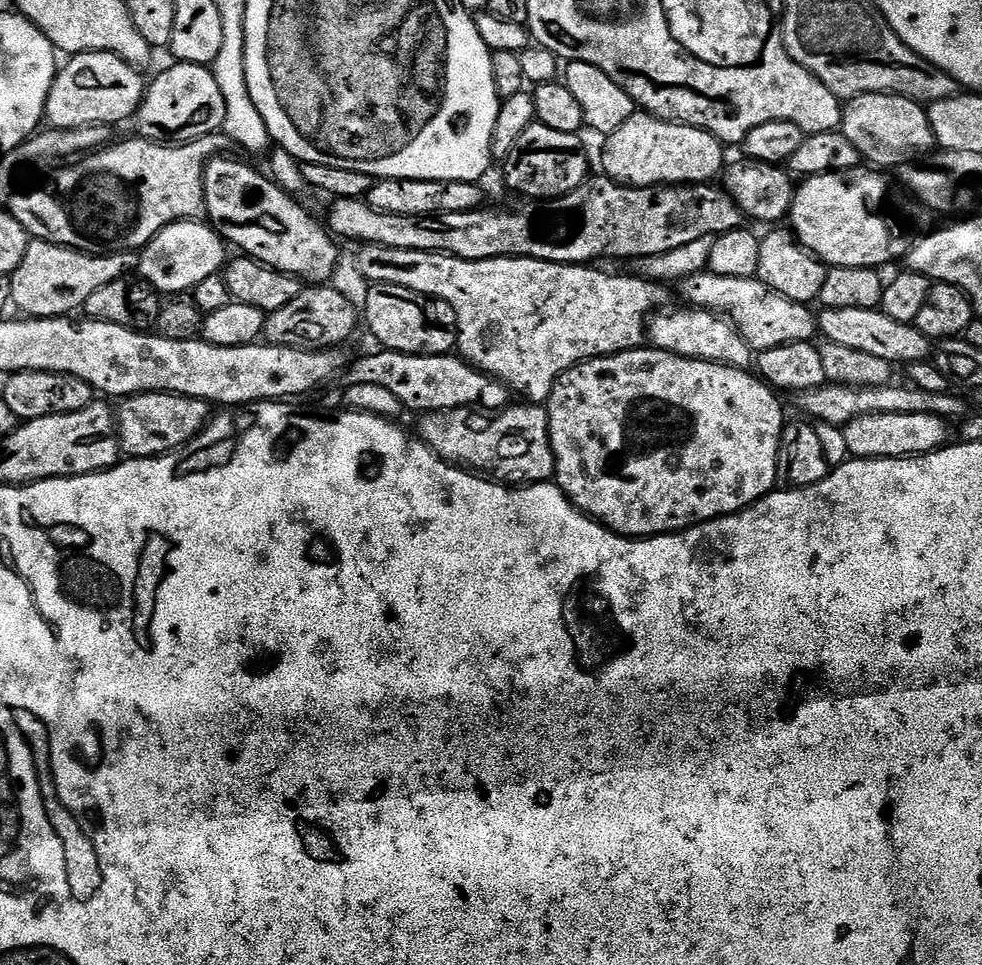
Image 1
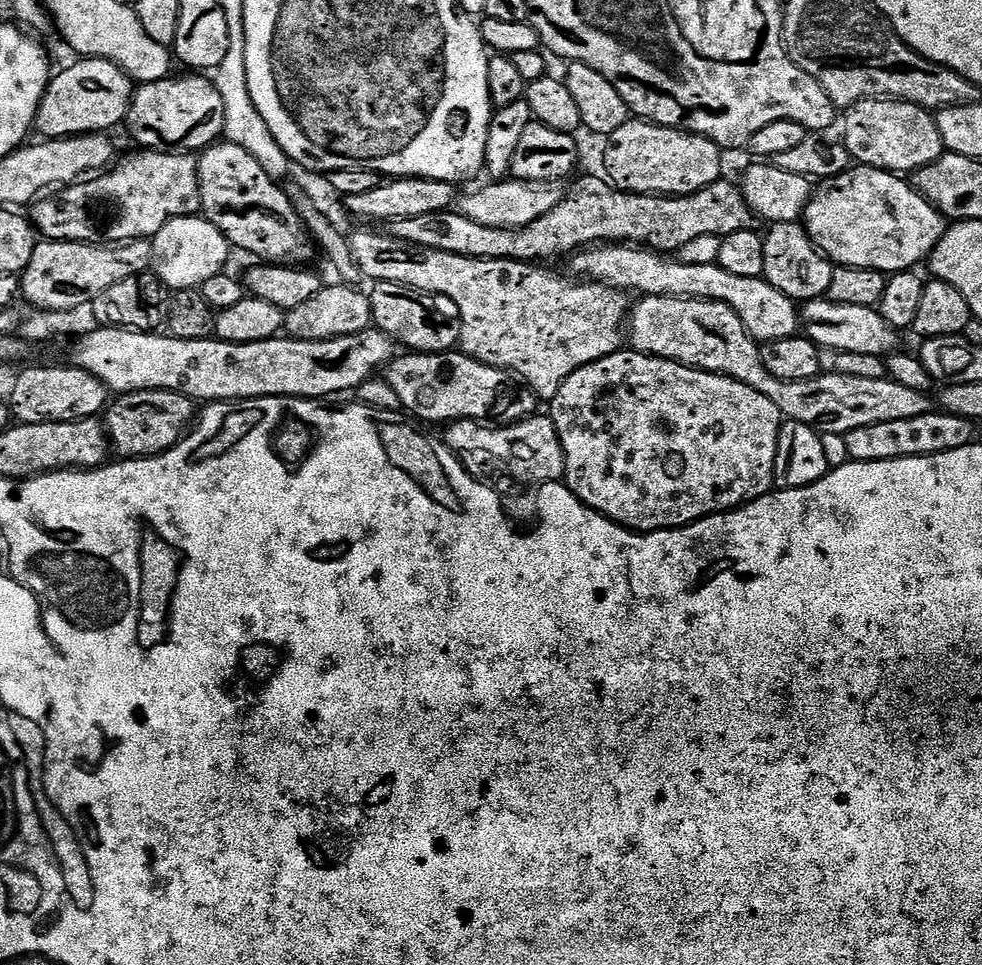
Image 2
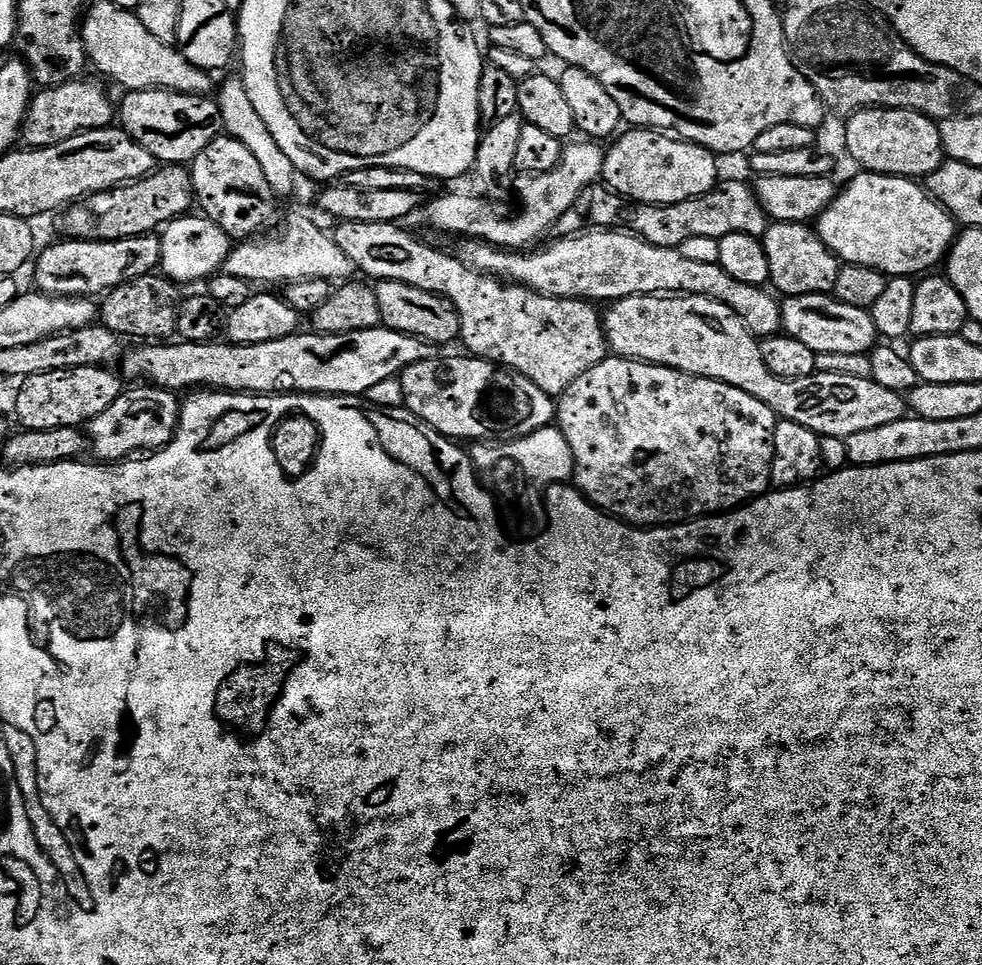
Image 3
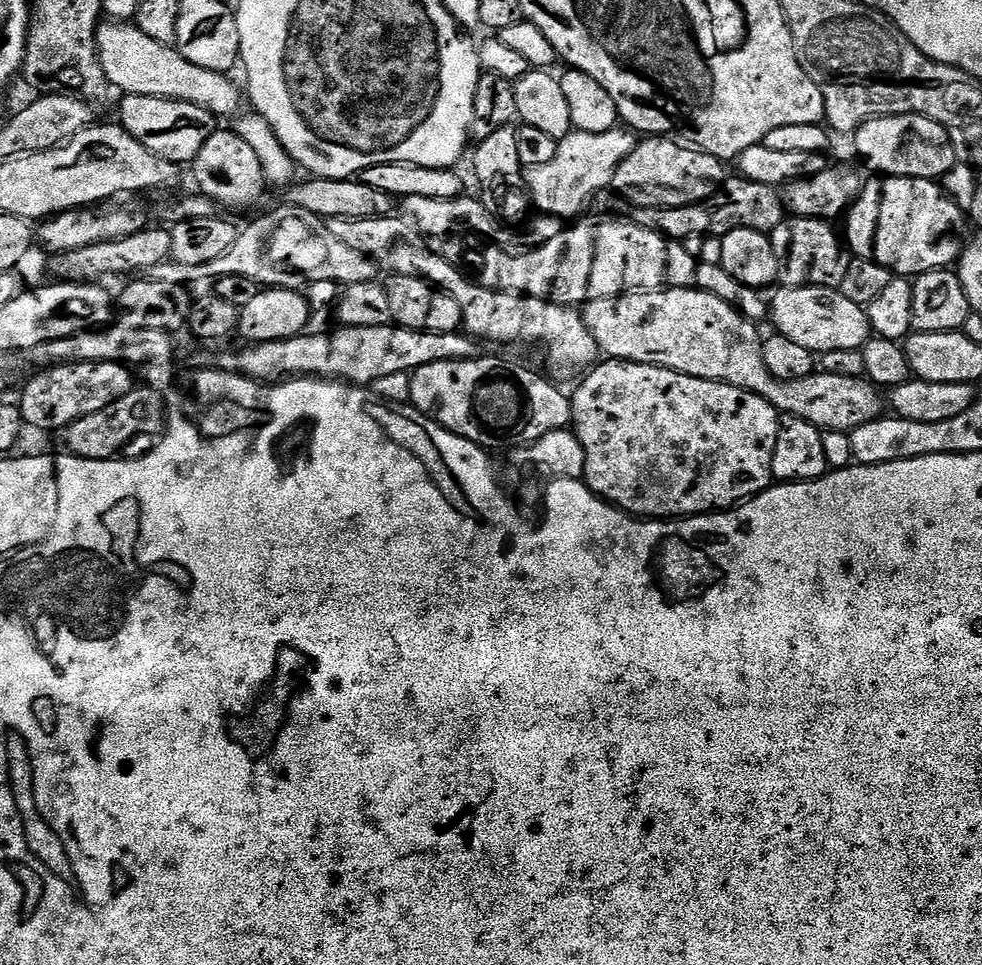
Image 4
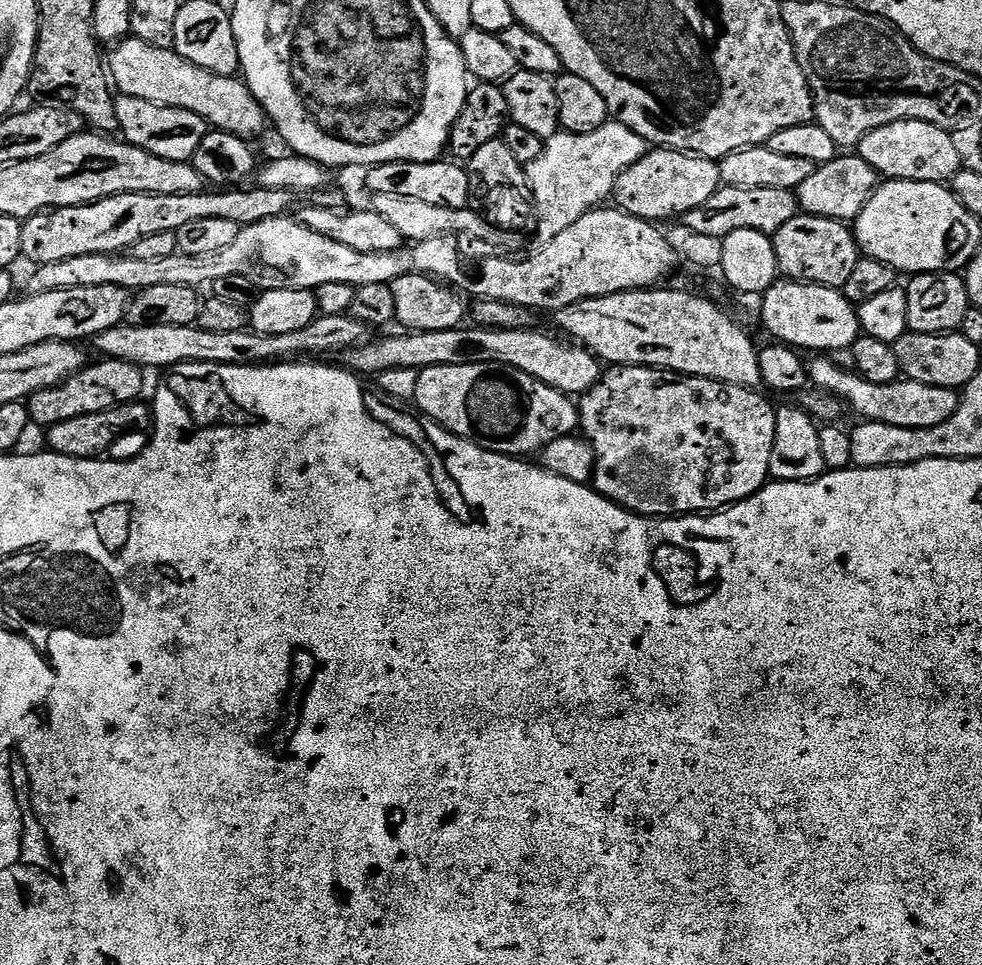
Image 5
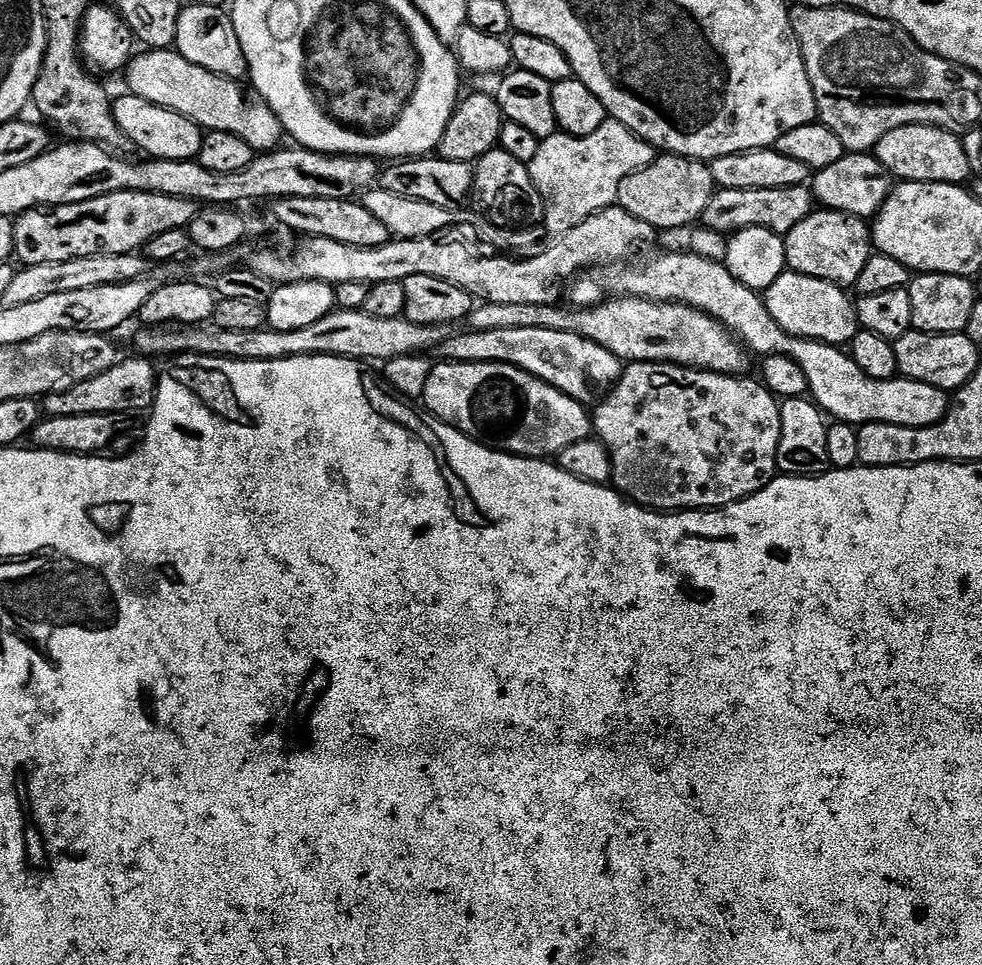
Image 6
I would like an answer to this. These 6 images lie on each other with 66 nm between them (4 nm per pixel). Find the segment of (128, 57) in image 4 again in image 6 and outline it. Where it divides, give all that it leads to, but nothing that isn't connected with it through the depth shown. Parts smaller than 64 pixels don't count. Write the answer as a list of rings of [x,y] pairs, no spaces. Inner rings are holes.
[[[158,48],[141,53],[141,56],[140,53],[133,55],[126,69],[127,91],[131,95],[154,102],[154,106],[174,110],[193,120],[202,130],[234,134],[256,154],[273,151],[281,143],[280,136],[285,135],[285,130],[278,114],[270,110],[261,96],[253,95],[247,87],[244,89],[241,81],[228,80],[202,66],[194,66],[194,62],[175,50]]]

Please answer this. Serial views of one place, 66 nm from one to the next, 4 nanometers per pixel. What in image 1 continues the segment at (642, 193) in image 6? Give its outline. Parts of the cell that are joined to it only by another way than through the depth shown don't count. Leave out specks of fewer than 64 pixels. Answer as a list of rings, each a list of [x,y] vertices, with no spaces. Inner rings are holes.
[[[638,110],[633,116],[626,118],[626,122],[622,122],[618,130],[611,132],[603,143],[604,153],[600,156],[600,164],[604,167],[601,168],[603,175],[615,184],[625,184],[627,188],[707,184],[715,181],[726,168],[726,148],[717,136],[689,124],[677,124],[675,120],[659,120],[657,116],[643,110]]]

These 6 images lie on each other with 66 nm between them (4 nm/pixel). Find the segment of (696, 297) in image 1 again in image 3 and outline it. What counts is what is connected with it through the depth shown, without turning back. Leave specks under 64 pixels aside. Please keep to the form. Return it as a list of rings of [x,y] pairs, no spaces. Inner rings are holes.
[[[592,228],[574,236],[562,236],[553,239],[549,248],[534,250],[497,250],[493,245],[486,244],[475,238],[464,238],[459,241],[458,255],[471,267],[481,270],[497,278],[507,278],[526,288],[533,288],[544,296],[563,296],[567,300],[587,300],[589,302],[615,302],[631,296],[658,296],[661,294],[687,294],[689,296],[709,296],[712,300],[722,302],[742,318],[753,337],[767,338],[777,335],[783,329],[782,304],[767,287],[758,284],[738,282],[738,278],[730,278],[720,263],[707,264],[693,262],[686,258],[678,248],[663,248],[646,242],[639,234],[616,228]]]

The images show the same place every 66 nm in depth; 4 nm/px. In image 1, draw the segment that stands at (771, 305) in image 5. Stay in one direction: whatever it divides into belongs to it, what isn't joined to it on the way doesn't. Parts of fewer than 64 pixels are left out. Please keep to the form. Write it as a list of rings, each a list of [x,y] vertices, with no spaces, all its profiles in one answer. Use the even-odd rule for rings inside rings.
[[[875,308],[870,310],[830,310],[823,309],[818,316],[818,332],[829,344],[846,346],[851,350],[872,354],[884,358],[893,366],[907,366],[919,360],[928,360],[930,341],[927,336],[917,330],[915,324],[894,322],[885,312]],[[929,347],[929,348],[928,348]]]

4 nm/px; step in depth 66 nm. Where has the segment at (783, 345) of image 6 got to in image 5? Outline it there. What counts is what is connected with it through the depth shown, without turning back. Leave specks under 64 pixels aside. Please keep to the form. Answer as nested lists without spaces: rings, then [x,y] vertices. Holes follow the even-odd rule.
[[[817,355],[813,360],[816,361],[808,364],[811,383],[819,391],[836,396],[847,407],[849,404],[865,421],[877,420],[883,424],[903,428],[942,426],[942,422],[946,422],[946,418],[950,418],[960,405],[960,392],[955,388],[926,386],[922,382],[914,382],[907,378],[889,384],[875,384],[866,382],[866,378],[862,378],[855,371],[844,371],[839,368],[827,355]]]

